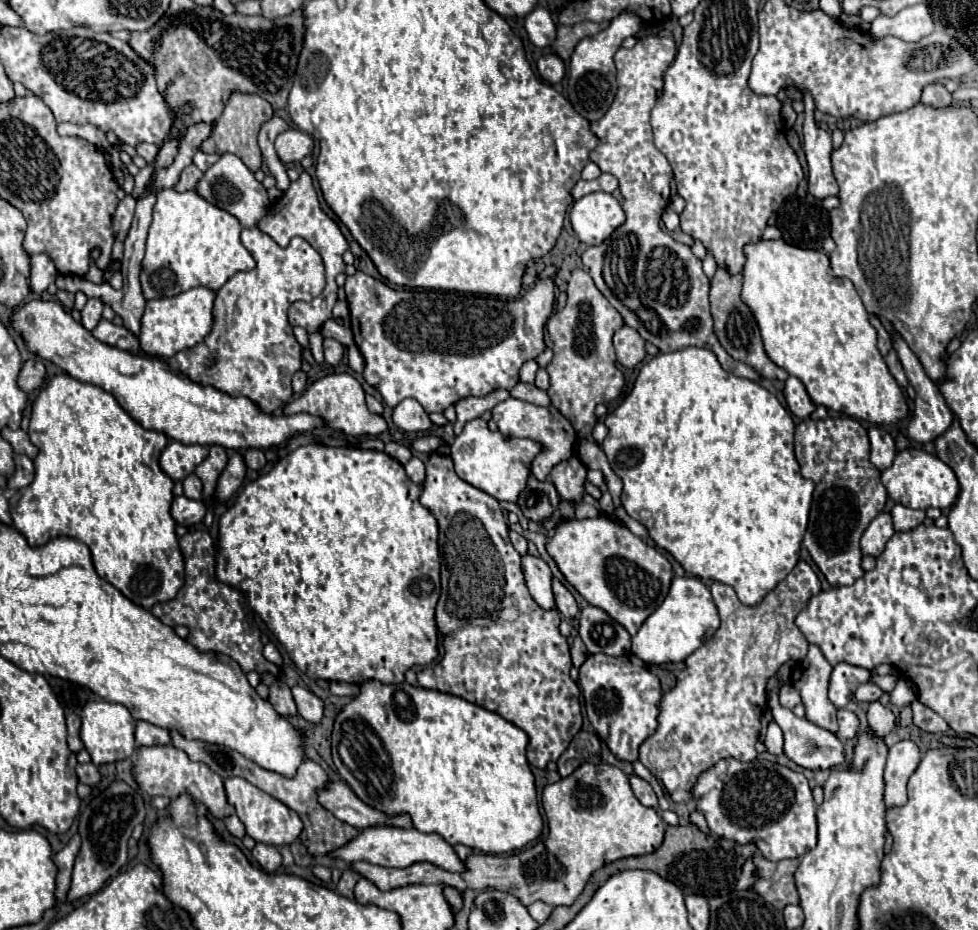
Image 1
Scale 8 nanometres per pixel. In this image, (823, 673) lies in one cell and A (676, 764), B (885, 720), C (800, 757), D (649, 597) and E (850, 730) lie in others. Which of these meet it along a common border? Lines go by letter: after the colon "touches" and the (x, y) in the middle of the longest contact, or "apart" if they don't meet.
A: touches (806, 654)
B: apart
C: touches (819, 726)
D: apart
E: touches (836, 721)

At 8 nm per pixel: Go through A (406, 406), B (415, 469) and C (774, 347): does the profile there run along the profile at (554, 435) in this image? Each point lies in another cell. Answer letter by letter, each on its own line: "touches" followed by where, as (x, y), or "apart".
A: apart
B: apart
C: apart

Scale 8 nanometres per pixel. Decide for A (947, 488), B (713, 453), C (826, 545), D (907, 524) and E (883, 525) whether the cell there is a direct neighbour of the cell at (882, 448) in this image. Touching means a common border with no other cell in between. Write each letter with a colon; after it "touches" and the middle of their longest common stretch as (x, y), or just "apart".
A: touches (891, 464)
B: apart
C: touches (869, 453)
D: apart
E: apart

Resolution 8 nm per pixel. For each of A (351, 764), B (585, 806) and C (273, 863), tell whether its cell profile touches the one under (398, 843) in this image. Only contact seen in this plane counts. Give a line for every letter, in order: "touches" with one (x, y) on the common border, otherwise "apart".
A: touches (436, 834)
B: touches (410, 865)
C: apart

